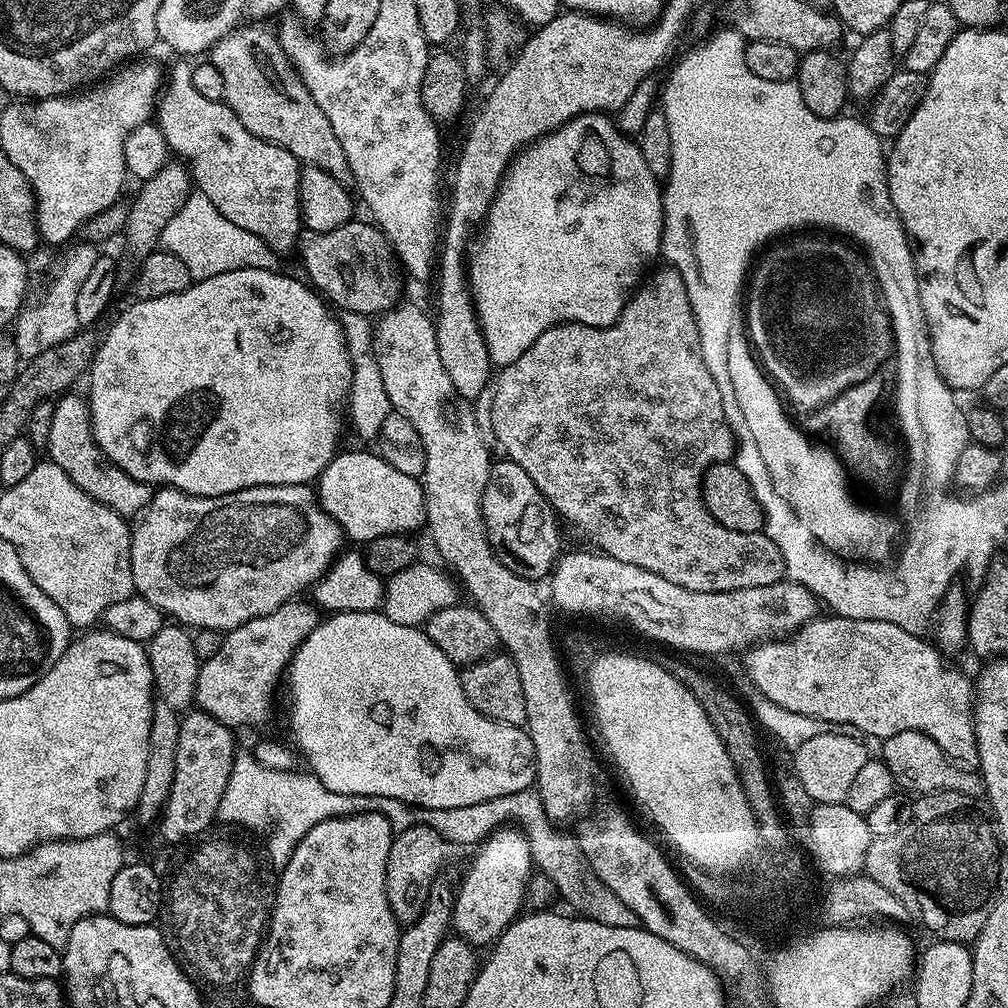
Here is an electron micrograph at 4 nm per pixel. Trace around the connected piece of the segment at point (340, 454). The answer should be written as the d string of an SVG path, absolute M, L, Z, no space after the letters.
M337 451L318 477L319 484L320 506L338 522L345 537L349 541L357 540L360 546L368 545L379 536L412 534L415 528L425 527L423 483L415 476L394 470L375 451Z

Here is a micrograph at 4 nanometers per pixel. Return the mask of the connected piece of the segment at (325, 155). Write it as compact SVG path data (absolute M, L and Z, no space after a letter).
M237 26L227 32L210 50L210 63L218 74L222 74L223 103L258 138L270 142L274 146L282 146L282 150L290 150L301 165L313 164L326 174L334 174L338 182L348 184L352 180L352 171L346 162L346 154L342 150L342 142L338 142L338 134L334 134L334 126L330 126L330 118L322 114L318 102L304 89L303 84L293 83L292 93L283 92L268 77L266 69L260 65L256 57L256 48L252 39L256 32L252 28Z

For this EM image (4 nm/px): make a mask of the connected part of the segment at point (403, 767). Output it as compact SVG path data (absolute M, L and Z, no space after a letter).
M383 611L374 612L338 612L329 615L327 618L321 619L314 630L310 630L310 634L298 646L298 650L292 656L292 662L286 669L286 684L288 680L288 692L292 695L292 705L288 708L288 728L287 731L294 738L296 750L299 755L304 757L306 762L311 762L314 771L320 772L322 778L322 786L326 786L328 790L334 790L338 794L346 794L347 796L381 796L382 798L394 798L401 800L403 804L410 804L417 808L430 808L432 810L450 810L458 806L474 806L474 802L490 802L490 798L502 798L506 794L518 794L518 790L526 790L532 788L536 783L536 755L534 754L534 742L529 738L527 731L518 726L510 726L506 722L498 722L492 720L488 716L484 716L474 705L466 698L466 694L460 685L460 672L457 665L450 662L450 658L446 658L446 654L442 654L442 650L438 650L438 646L434 646L434 642L430 642L430 638L419 627L410 627L398 625L397 622L390 621L384 615Z

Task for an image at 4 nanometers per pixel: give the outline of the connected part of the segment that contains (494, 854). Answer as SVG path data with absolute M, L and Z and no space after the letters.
M502 826L496 829L481 843L477 851L479 852L476 858L456 892L456 902L452 908L452 928L460 939L467 941L472 947L482 948L485 943L495 943L512 921L519 917L522 910L520 908L524 906L527 897L527 884L534 874L534 865L529 840L516 826Z

